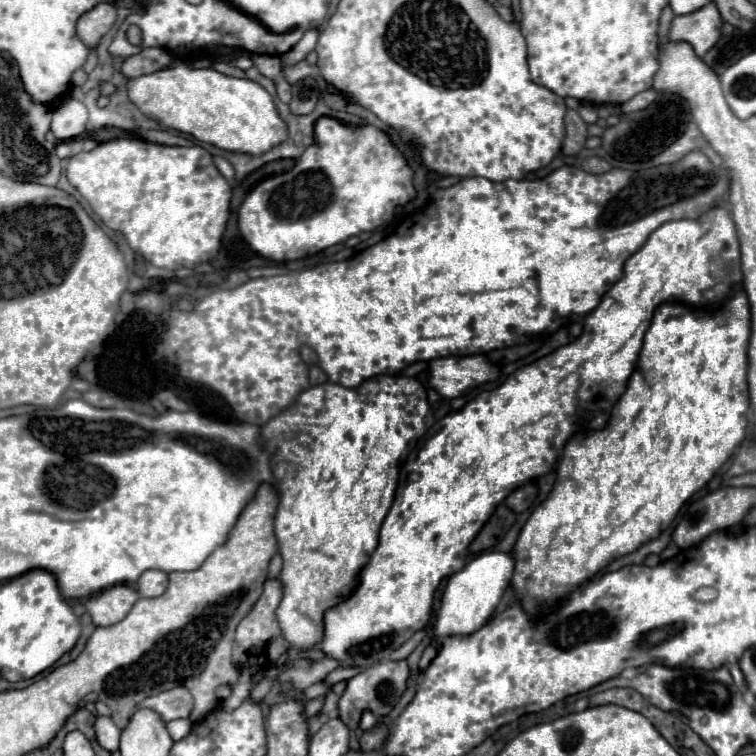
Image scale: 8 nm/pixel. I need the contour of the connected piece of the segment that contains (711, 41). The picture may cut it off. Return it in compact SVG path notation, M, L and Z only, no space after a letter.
M712 1L694 13L674 17L670 39L688 41L694 47L694 51L702 57L720 39L722 23L724 23L722 15L718 15L718 7L714 7L714 1Z

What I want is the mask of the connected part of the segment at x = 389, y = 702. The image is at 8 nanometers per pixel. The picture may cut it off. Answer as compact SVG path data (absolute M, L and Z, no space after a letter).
M382 661L378 665L364 669L362 673L358 673L348 681L348 687L338 703L340 719L348 725L348 729L356 729L366 709L370 709L376 717L388 715L394 709L394 705L400 701L402 693L406 691L408 679L410 679L410 667L406 661Z

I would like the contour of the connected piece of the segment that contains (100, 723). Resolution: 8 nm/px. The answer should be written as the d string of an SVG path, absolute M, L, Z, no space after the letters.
M98 715L96 723L94 723L94 729L96 729L96 739L98 739L98 743L100 743L106 751L114 753L114 747L118 747L118 743L120 743L120 733L122 733L122 731L114 725L114 721L112 721L110 717Z

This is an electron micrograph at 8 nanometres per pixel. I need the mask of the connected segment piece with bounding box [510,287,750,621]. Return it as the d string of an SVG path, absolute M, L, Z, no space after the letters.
M736 287L732 299L728 303L724 303L722 313L708 313L708 311L696 311L694 313L692 307L674 305L674 303L664 303L658 307L658 311L654 313L652 325L644 337L644 347L642 347L642 353L638 359L638 367L632 373L624 395L614 405L608 425L600 431L578 433L572 441L568 441L568 445L564 447L562 459L558 463L558 471L556 471L558 479L556 479L552 493L532 511L530 519L522 527L518 539L512 547L512 553L510 553L514 559L512 587L520 599L520 605L524 605L524 611L532 621L556 611L562 605L562 601L566 599L566 595L570 595L570 591L578 589L592 575L596 575L600 569L606 569L614 559L636 551L644 543L656 539L664 529L668 529L668 525L672 523L672 519L676 517L680 507L712 479L712 475L730 459L730 455L734 453L734 447L742 445L744 437L748 435L748 427L750 427L750 423L746 421L746 413L750 407L748 381L746 381L748 339L750 339L750 307L748 307L748 299L746 299L746 293L742 291L742 287Z

